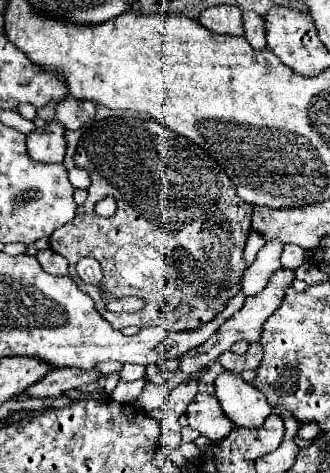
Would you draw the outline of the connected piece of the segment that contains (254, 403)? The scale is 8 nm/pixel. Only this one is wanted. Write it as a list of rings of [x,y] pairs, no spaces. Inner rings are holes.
[[[223,371],[215,379],[215,397],[219,399],[225,415],[241,427],[257,427],[273,411],[261,389],[243,381],[241,373]]]

